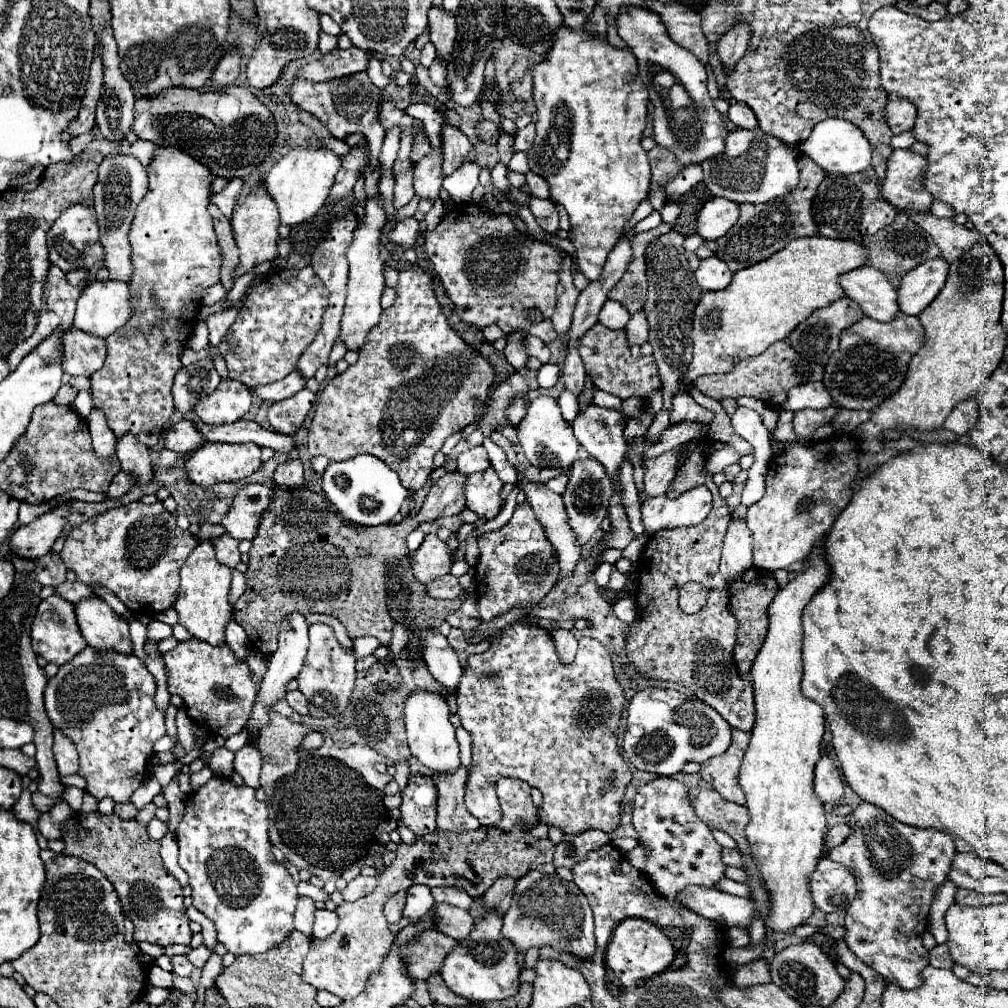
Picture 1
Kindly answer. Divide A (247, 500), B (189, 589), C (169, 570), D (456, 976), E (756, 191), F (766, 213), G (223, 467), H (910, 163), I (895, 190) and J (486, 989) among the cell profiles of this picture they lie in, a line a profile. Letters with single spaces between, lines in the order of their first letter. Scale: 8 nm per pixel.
A
B
C
D J
E
F
G
H I

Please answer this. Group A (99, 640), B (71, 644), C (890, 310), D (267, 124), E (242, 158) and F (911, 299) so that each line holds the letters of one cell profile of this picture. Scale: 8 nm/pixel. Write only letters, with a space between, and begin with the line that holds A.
A
B
C
D E
F

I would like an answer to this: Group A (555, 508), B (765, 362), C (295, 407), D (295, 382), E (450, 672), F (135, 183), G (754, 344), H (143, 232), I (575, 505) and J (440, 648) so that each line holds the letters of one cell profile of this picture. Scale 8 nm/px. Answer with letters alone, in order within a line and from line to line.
A
B
C
D
E J
F
G
H
I

